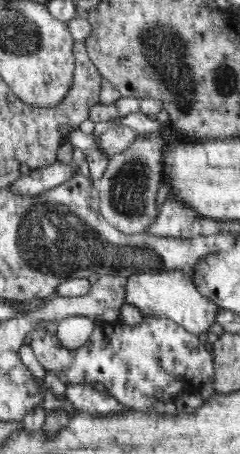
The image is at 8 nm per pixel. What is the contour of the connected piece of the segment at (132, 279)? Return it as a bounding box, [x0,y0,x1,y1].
[125,269,218,335]

